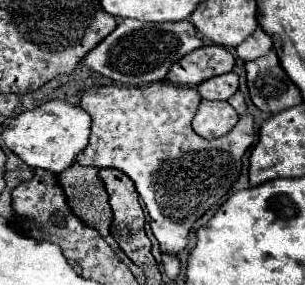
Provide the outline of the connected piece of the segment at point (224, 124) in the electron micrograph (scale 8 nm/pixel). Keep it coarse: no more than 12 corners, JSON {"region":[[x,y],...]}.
{"region":[[202,101],[192,127],[204,139],[226,135],[238,119],[228,101]]}

